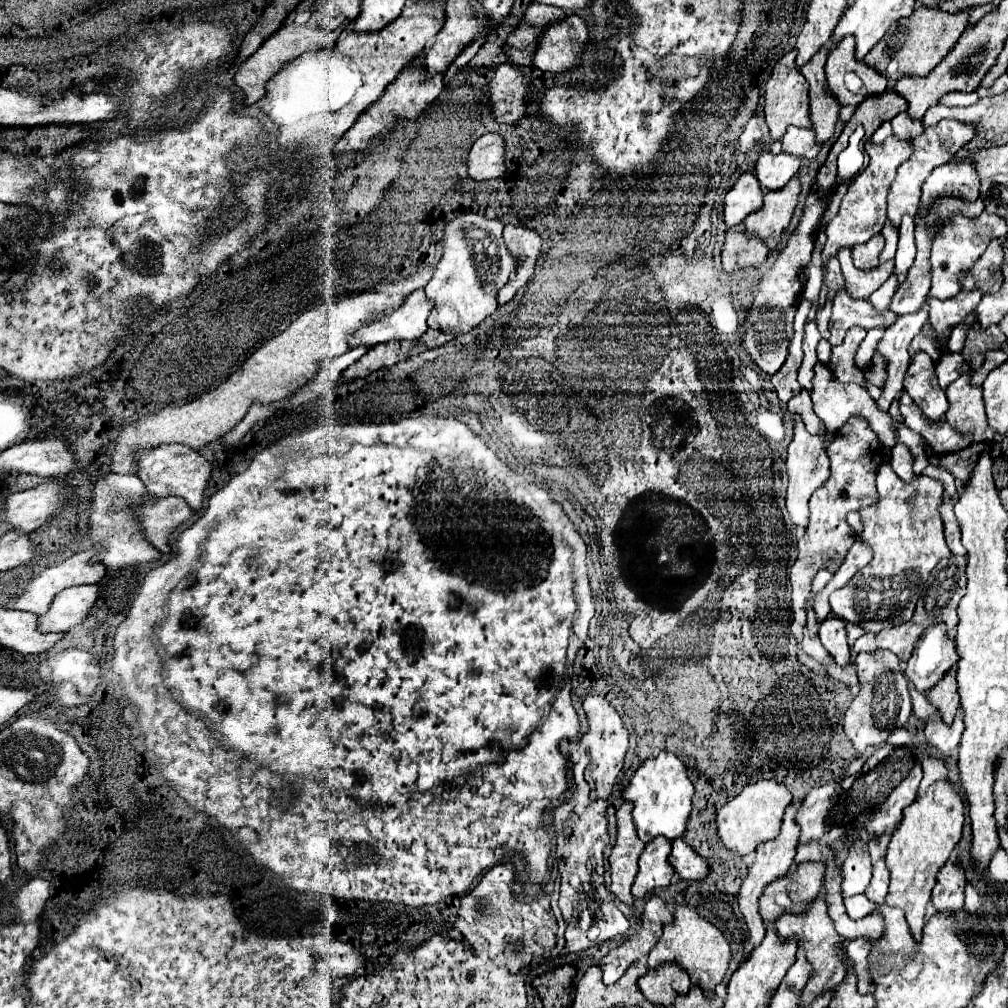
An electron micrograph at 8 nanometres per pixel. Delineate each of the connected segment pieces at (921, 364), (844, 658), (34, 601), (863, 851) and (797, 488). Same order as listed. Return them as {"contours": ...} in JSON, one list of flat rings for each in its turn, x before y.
{"contours":[[[922,350,916,352,906,372,904,390,930,420,938,420,948,410,946,394,936,382,938,380,934,372,934,360,930,360,930,356]],[[826,618,820,624,820,642,822,646,832,654,838,666,848,666,850,664,850,648,846,642,846,630,844,622,838,618]],[[78,552,70,558,66,558,64,562,58,562,50,568,46,568,44,572,40,572,38,576,34,576,26,588,16,594,14,598,10,598,10,602,4,606,8,610,26,610,26,612,34,612,34,614,42,614,46,612,50,600,58,594,58,590,64,590,68,586,78,586,78,584,96,584,104,574,106,574,106,568,104,564,98,564,98,562,88,562,92,558,94,552]],[[856,836,846,862,842,864,842,898,864,894,872,880,872,862,868,854,868,840]],[[794,414,794,438,788,446,788,458,786,458,786,470,788,470,788,494,786,494,786,506,790,512,790,518,796,526,806,526,808,524,808,500,812,492,822,486,828,480,828,456,824,450,824,440,826,432,820,434,810,434,804,428,804,422,798,414]]]}

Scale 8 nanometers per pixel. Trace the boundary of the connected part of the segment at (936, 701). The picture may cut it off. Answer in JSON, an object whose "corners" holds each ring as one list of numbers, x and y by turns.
{"corners":[[952,666,944,678,926,692,926,700,936,706,942,720,946,724,952,724,958,706,960,706,960,694,958,694,958,682,956,682,956,666]]}

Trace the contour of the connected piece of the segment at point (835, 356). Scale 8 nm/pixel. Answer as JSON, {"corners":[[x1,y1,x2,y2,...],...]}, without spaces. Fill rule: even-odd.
{"corners":[[854,326,846,332,846,338,840,346,832,348,832,356,830,356,830,370,834,372,836,378,850,378,848,382,856,382,860,386,866,386,866,378,862,374,862,370,856,366,854,356,856,350,860,346,860,342,864,340,866,330,860,326]]}

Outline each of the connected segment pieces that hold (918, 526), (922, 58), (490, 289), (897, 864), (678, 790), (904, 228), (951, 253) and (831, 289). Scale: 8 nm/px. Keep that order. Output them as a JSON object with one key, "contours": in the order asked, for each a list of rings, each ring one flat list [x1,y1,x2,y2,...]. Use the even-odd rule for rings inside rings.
{"contours":[[[890,450,886,452,886,464,878,470,878,504,860,510,864,520,864,532,860,538,874,548,874,560,854,574,842,590,830,596,832,610,866,632,880,632,882,628,892,628,910,620,930,570,942,558,952,556,944,540,938,512,942,502,942,482,920,476,912,480,912,484,906,484,894,474,888,458],[908,500,914,502,912,510,908,508]],[[916,8,912,16,898,20,890,26,890,30,884,34,884,38,866,54,864,64,880,72,890,82,902,78,902,76,926,76,926,72,932,72,932,68,954,48,958,38,968,26,968,12,948,14,938,12,938,8]],[[464,214,444,226,444,254,426,284,426,296,434,300,428,326,452,334,468,332,496,312,496,292,514,270,514,256,502,240,502,222,478,214]],[[938,780,926,790,922,798,918,798,904,810,902,824,890,838,886,852,886,868,890,870,890,890,886,896,886,904,902,908,906,912,906,922,916,942,920,942,922,936,924,912,932,888,936,884,936,874,940,872,950,852,958,844,962,836,962,824,964,804,958,790,946,780]],[[660,752,656,758,646,760,624,790,624,798,634,802,632,816,642,842,650,842,656,836,666,836,668,840,680,838,692,812,692,796,694,786,686,776,686,766,678,756,670,752]],[[904,216,902,224,900,224,900,240,898,240,898,252,896,252,896,276,898,276,898,284,904,282,904,276,908,272,908,268,914,262,916,256,916,244,914,244,914,218,912,216]],[[982,212,976,220,970,220,962,214,954,214,948,222,944,222,938,238,934,240,932,246,932,288,928,298,954,298,962,288,960,288,960,278,964,276,964,272,974,264,974,260,978,260,978,256,982,256,982,252,986,250,986,246,990,244,990,240,1000,238,1006,234,1006,222,1000,216]],[[834,258,834,260,828,264,824,282,828,284,828,298,830,298,830,300,834,300,836,292,838,292,840,288,844,288,844,286,846,286,844,276,842,276,842,272,840,272,840,262,838,262,838,258]]]}

